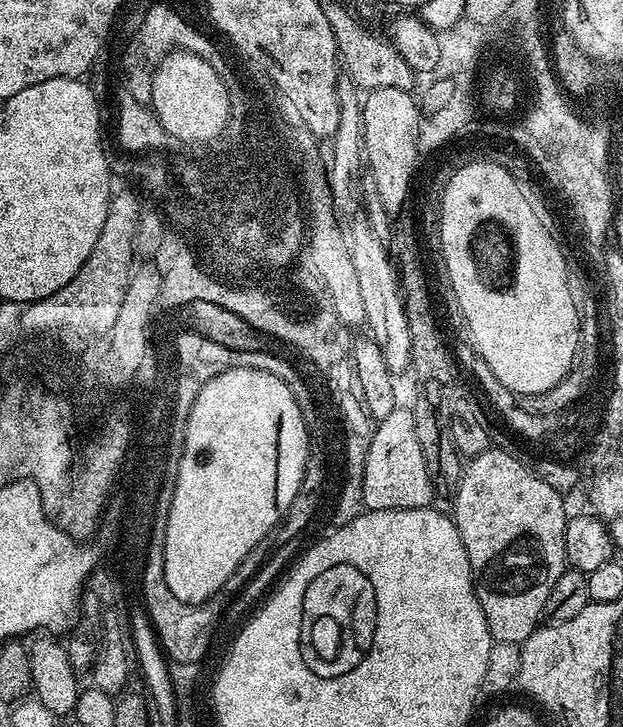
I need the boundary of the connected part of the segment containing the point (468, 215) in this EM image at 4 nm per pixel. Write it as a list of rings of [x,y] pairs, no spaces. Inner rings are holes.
[[[472,159],[453,173],[439,201],[439,249],[457,299],[458,315],[466,320],[471,343],[494,370],[494,378],[521,397],[542,394],[566,378],[576,363],[580,329],[573,300],[568,300],[568,288],[564,288],[560,252],[548,240],[548,232],[540,228],[541,213],[532,209],[519,182],[508,171],[494,161]]]

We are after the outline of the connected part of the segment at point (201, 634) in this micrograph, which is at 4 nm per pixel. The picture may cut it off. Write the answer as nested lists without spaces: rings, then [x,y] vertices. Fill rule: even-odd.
[[[264,544],[254,546],[250,550],[250,553],[242,558],[234,573],[230,574],[230,577],[226,580],[220,592],[211,599],[204,600],[197,605],[182,603],[182,605],[178,606],[178,604],[174,604],[176,610],[172,610],[172,612],[176,616],[151,617],[151,623],[155,629],[161,649],[172,662],[197,663],[200,661],[199,659],[205,654],[208,648],[210,636],[214,630],[214,623],[217,622],[222,610],[228,604],[226,599],[234,597],[236,591],[241,588],[242,584],[251,578],[252,572],[261,566],[268,554],[266,549],[268,548]]]

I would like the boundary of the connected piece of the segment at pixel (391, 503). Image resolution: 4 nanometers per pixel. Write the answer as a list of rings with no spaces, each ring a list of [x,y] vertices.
[[[393,407],[392,412],[375,425],[369,453],[366,454],[362,494],[365,509],[369,512],[427,508],[434,500],[426,458],[418,442],[418,430],[414,430],[414,414],[411,407],[400,407]]]

